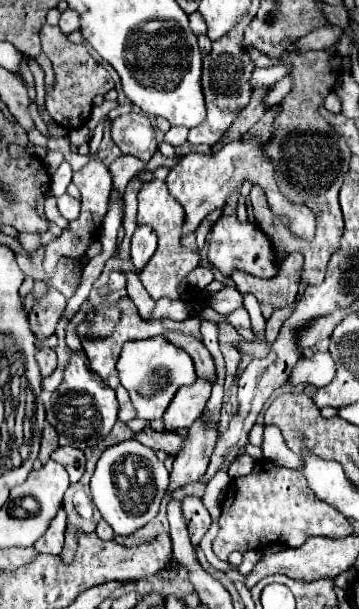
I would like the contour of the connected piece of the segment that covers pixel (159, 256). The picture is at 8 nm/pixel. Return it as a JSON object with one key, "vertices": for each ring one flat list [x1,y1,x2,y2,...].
{"vertices":[[155,179,151,183,143,183,141,191,139,191,139,213,137,213,137,225,147,225,151,227,157,237,159,237,159,247,155,251,155,255,151,257,151,263,147,263,147,267,143,269,141,283,147,289,147,293,153,299,161,299,161,297,171,297,173,301,181,299,187,291,181,291,185,277,199,267,199,253,189,251,187,247,183,247,181,243,181,229,183,229,183,221,185,221,185,211,183,207,171,199,165,181]]}

